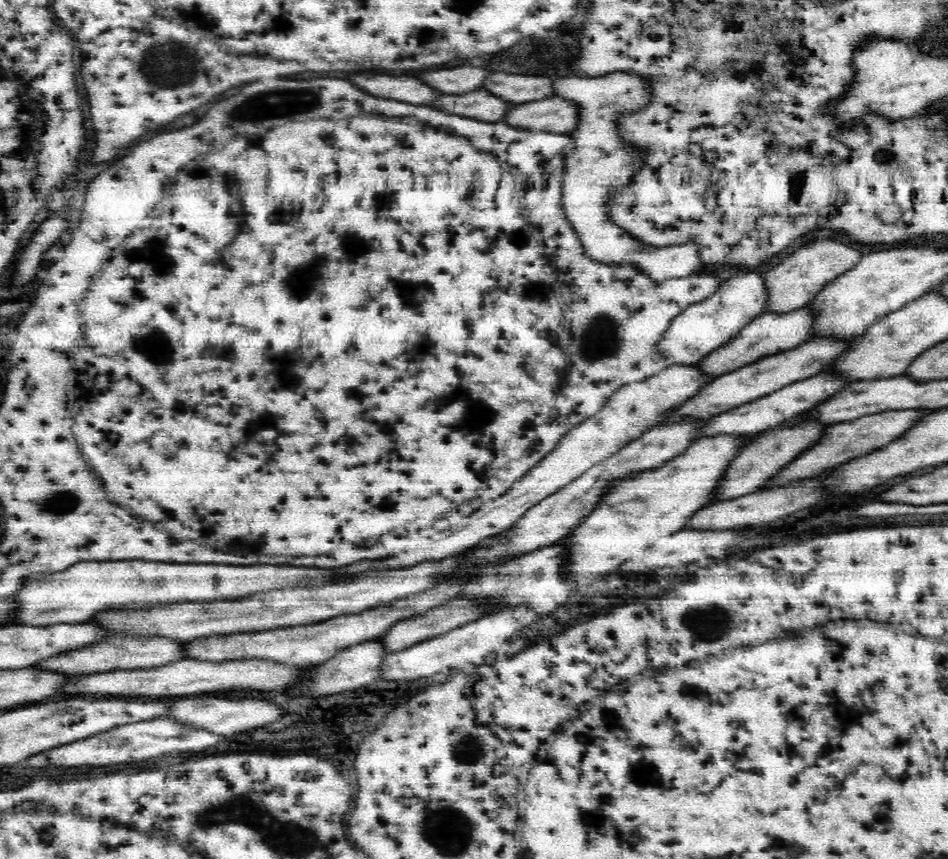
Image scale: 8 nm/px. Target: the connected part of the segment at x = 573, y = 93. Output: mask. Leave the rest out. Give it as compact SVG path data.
M613 72L605 77L566 77L554 79L554 95L576 103L578 126L570 134L576 142L566 148L566 174L562 206L572 228L578 232L586 254L596 262L634 264L654 282L664 282L674 276L688 276L700 268L696 242L656 248L642 244L632 234L614 226L610 220L608 202L616 188L626 188L646 162L646 154L638 146L624 142L616 120L620 114L632 114L652 102L648 83L636 73Z

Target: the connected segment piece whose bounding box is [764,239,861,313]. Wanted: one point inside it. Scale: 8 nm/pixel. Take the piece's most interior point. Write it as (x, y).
(796, 280)

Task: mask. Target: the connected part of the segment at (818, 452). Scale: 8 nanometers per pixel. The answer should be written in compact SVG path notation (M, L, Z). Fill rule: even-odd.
M930 409L887 410L869 414L854 421L832 424L822 432L822 438L818 438L818 442L814 442L814 446L810 446L806 452L802 452L798 458L794 458L790 464L786 464L784 470L774 474L774 477L766 482L766 486L762 486L760 489L795 483L810 478L810 476L816 476L838 464L860 458L864 454L870 454L882 446L888 446L895 439L902 438L914 426L914 422L925 418L928 412Z

